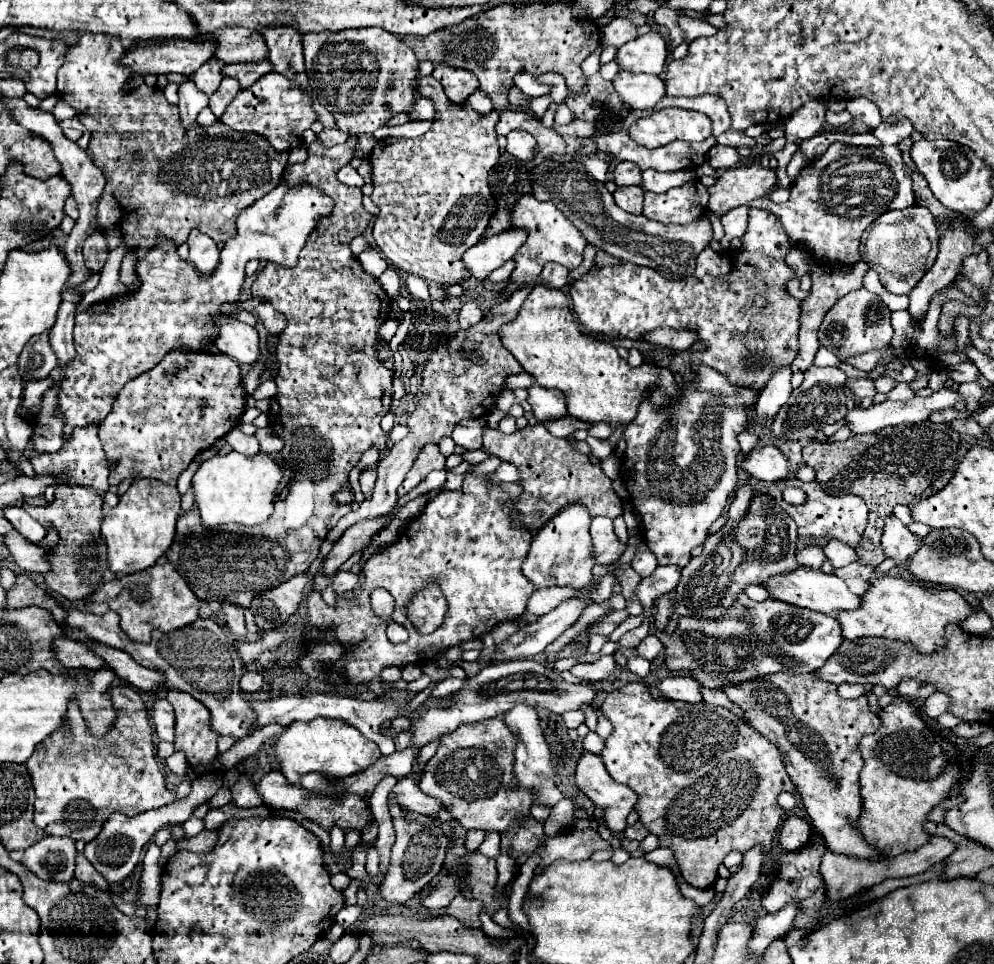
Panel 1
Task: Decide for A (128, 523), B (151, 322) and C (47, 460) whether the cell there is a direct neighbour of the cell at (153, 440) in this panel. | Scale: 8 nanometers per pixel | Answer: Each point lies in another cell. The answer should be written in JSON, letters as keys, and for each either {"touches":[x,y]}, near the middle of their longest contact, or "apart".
{"A":{"touches":[156,479]},"B":{"touches":[149,369]},"C":{"touches":[105,456]}}

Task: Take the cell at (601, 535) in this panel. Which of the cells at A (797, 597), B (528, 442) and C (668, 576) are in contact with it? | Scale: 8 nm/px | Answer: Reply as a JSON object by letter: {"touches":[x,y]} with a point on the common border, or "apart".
{"A":"apart","B":{"touches":[603,516]},"C":"apart"}

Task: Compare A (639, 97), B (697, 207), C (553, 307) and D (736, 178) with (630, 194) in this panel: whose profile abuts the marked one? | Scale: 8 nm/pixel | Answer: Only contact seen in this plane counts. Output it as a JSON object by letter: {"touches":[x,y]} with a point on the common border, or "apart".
{"A":"apart","B":{"touches":[643,202]},"C":"apart","D":"apart"}

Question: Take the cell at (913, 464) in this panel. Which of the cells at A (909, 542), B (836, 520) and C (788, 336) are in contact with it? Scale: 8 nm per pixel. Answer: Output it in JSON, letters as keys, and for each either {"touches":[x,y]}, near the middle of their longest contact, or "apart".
{"A":{"touches":[882,535]},"B":{"touches":[867,512]},"C":"apart"}

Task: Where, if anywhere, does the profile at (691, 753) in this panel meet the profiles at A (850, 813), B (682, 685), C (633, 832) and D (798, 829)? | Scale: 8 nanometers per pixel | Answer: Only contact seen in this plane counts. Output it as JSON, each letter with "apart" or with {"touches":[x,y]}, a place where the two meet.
{"A":{"touches":[780,756]},"B":{"touches":[683,701]},"C":{"touches":[644,826]},"D":{"touches":[780,825]}}

